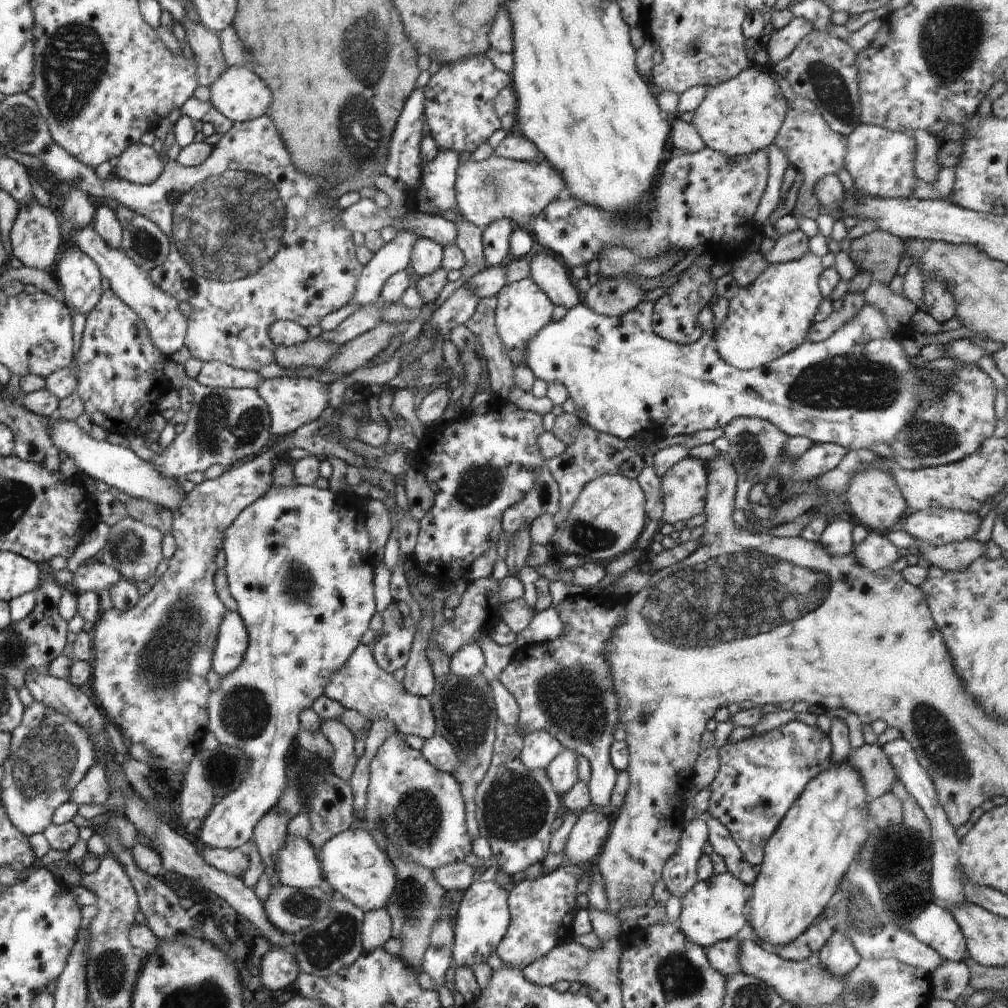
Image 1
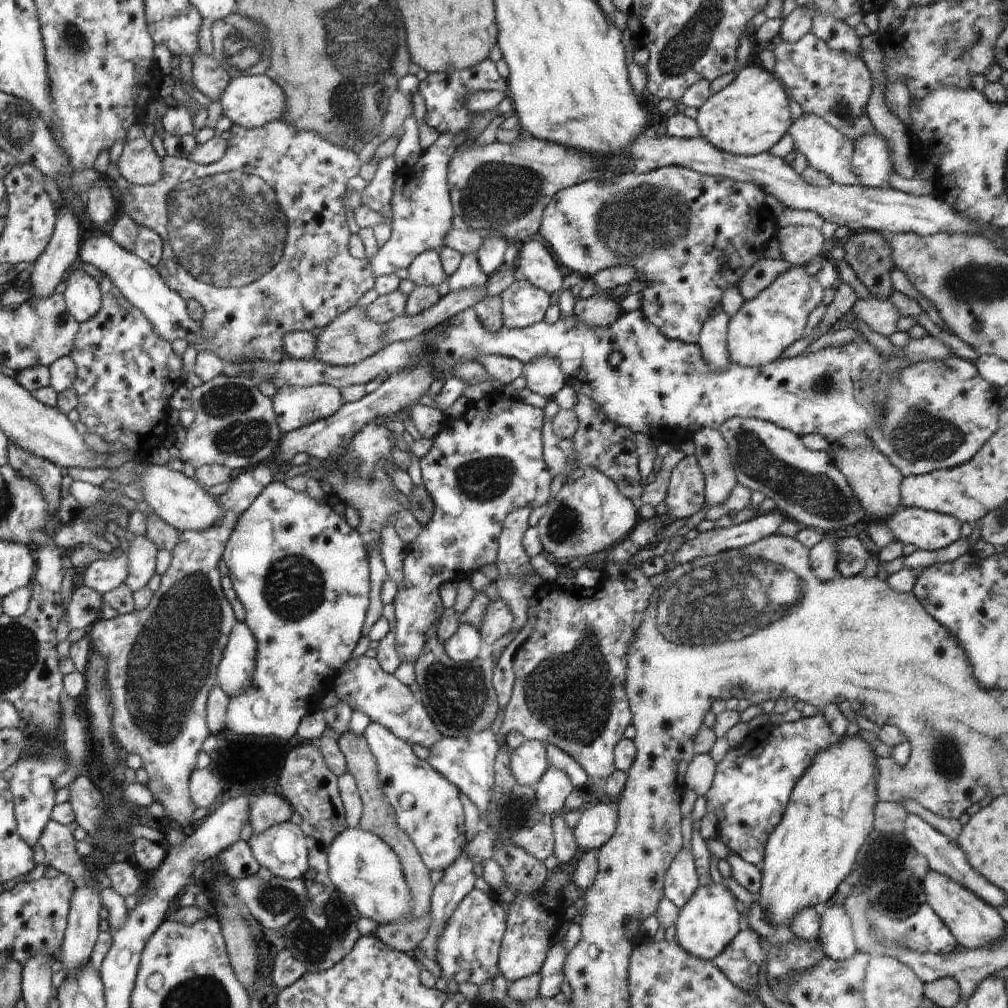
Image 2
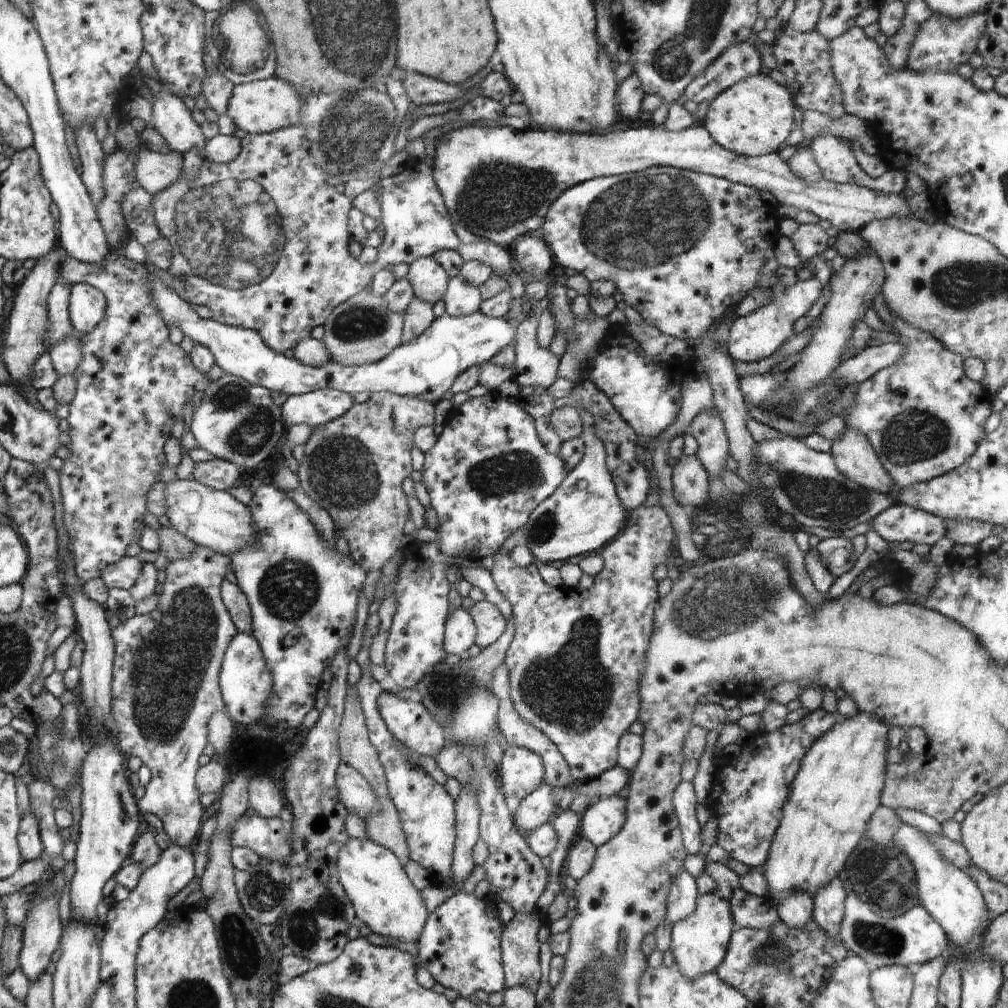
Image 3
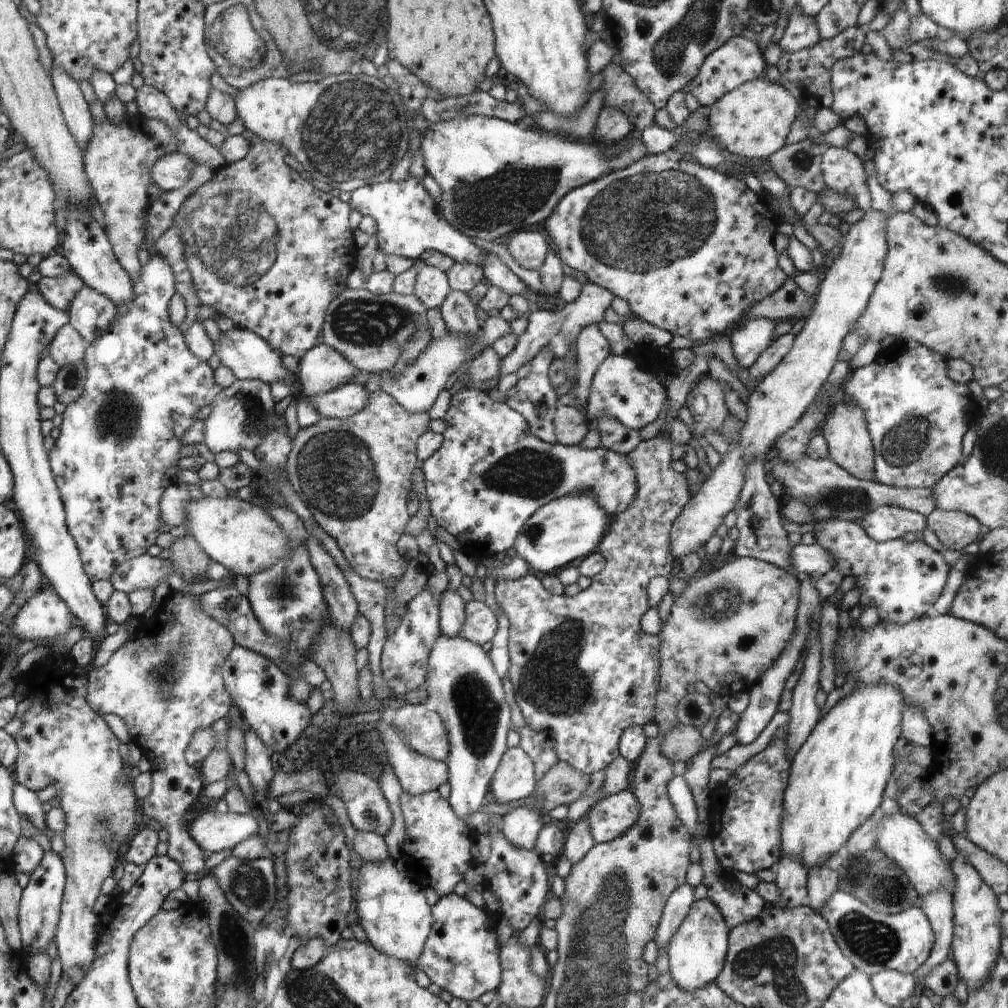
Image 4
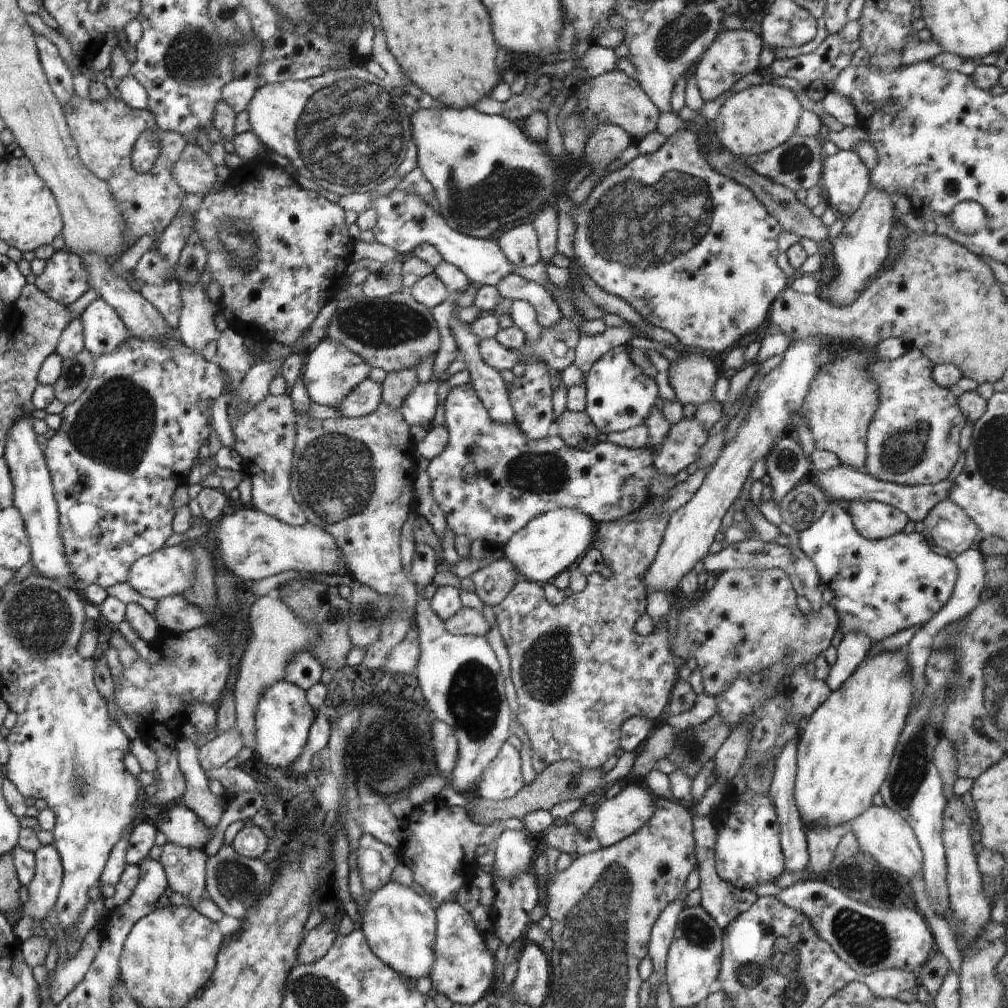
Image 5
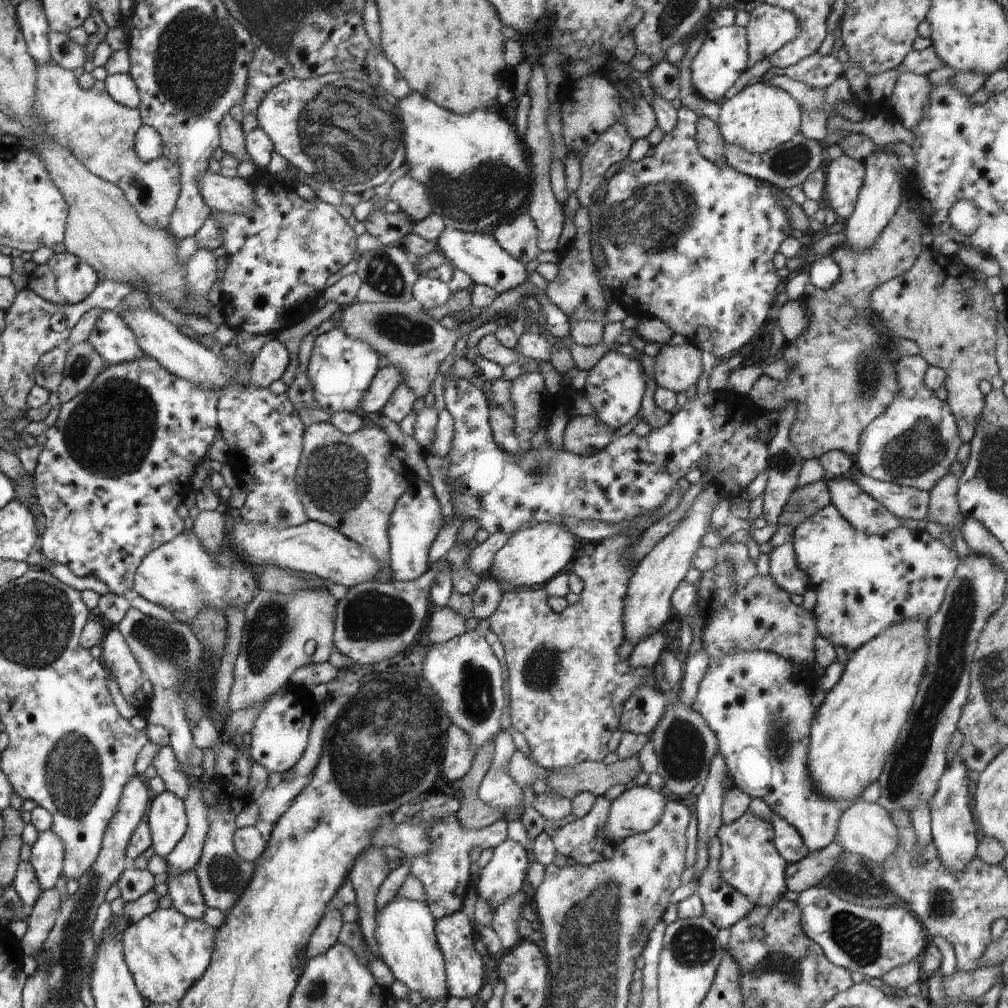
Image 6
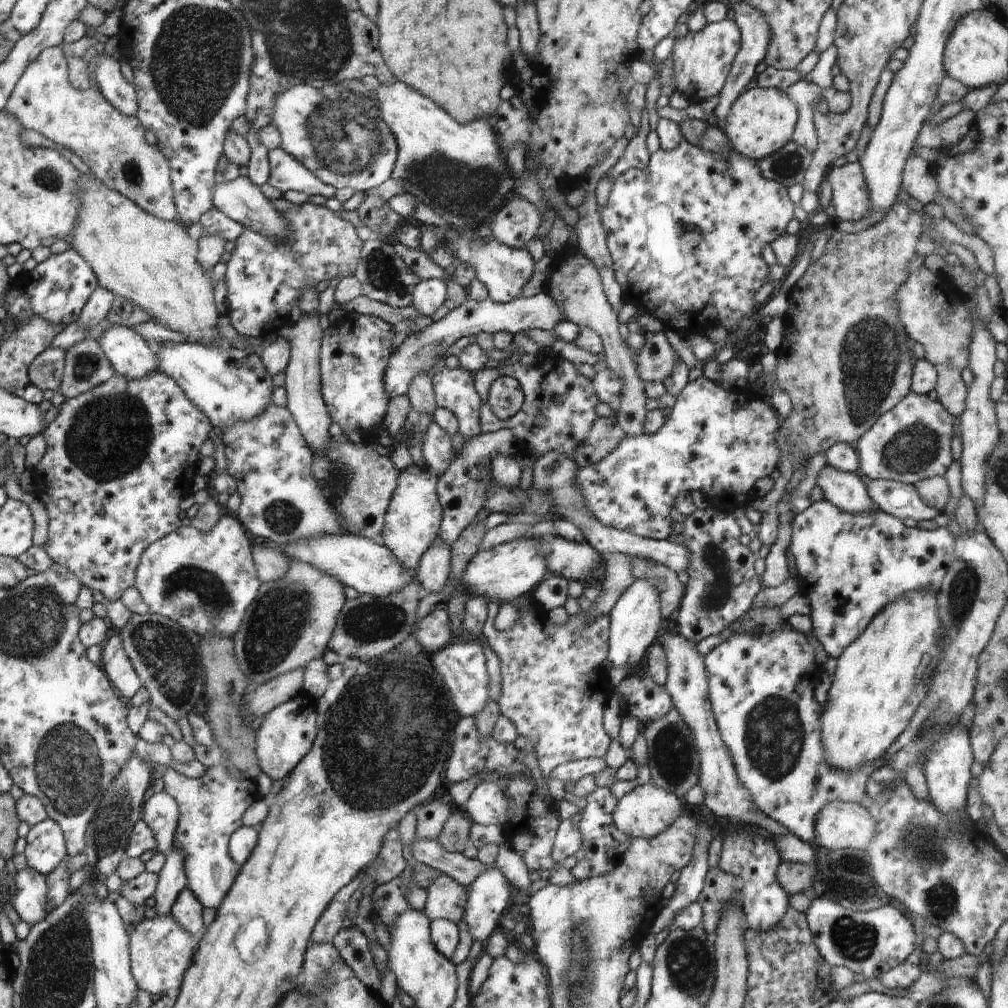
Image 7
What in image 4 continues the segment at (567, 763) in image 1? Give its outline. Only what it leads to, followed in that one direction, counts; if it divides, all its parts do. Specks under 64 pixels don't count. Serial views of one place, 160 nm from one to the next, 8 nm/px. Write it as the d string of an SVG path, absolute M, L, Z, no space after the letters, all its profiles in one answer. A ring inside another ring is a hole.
M526 805L518 806L502 816L501 832L510 844L531 851L544 826L540 819L542 813Z

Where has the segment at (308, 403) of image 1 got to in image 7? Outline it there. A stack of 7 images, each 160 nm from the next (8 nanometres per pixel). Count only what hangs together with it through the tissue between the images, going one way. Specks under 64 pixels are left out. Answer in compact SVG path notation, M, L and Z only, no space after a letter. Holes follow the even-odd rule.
M546 292L531 297L522 296L509 303L495 303L489 298L475 301L468 297L458 308L448 312L442 319L432 322L417 333L408 335L403 343L392 351L392 358L387 362L388 370L384 373L384 388L390 399L406 395L412 379L430 373L432 366L438 362L441 355L462 336L470 338L478 333L493 335L502 331L515 335L532 329L552 331L562 320L566 320L563 318L562 309Z

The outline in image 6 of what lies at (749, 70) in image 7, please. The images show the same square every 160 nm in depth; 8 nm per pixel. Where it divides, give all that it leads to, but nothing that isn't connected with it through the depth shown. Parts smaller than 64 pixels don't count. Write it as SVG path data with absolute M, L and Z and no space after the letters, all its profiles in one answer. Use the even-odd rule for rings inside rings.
M762 3L752 10L745 27L748 39L748 70L758 60L769 58L786 42L790 42L797 35L801 23L789 11Z

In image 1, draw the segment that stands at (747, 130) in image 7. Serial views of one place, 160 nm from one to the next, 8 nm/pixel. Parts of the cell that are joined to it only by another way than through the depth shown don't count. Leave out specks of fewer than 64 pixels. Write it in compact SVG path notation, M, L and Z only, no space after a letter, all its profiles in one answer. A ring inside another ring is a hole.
M748 66L738 76L709 89L695 110L692 123L706 147L733 159L764 151L774 143L787 110L787 100L775 76Z

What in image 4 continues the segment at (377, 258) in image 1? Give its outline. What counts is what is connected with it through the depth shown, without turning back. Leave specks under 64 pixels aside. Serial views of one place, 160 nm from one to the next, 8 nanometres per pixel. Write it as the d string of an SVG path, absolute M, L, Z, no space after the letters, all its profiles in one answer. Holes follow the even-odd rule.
M409 176L400 182L387 180L366 185L351 192L348 203L362 216L371 216L376 221L378 246L385 255L397 254L418 262L422 254L433 250L449 256L456 263L467 262L484 268L487 251L472 243L469 236L456 232L447 220L438 220L440 216L436 214L434 200L419 178Z

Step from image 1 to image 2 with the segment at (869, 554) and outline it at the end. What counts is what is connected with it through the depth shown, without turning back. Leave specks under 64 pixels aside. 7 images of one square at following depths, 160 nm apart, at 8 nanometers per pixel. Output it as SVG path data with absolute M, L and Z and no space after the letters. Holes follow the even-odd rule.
M850 536L839 538L835 545L838 557L836 568L839 573L846 578L860 574L870 560L870 552L866 550L864 542Z

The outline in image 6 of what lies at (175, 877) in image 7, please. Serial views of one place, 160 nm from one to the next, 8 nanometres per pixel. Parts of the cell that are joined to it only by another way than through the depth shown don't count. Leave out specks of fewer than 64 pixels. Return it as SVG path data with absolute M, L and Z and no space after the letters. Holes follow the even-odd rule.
M193 787L183 798L183 803L187 829L165 858L167 872L164 877L175 877L195 871L209 829L207 806L204 804L200 788Z

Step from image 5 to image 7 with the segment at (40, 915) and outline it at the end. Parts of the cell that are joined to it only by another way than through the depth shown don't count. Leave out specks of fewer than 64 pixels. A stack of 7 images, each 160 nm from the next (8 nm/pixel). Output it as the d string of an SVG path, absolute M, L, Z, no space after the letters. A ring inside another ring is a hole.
M50 818L30 827L26 835L26 847L23 855L27 866L37 870L42 876L48 876L66 856L64 830L57 821Z

